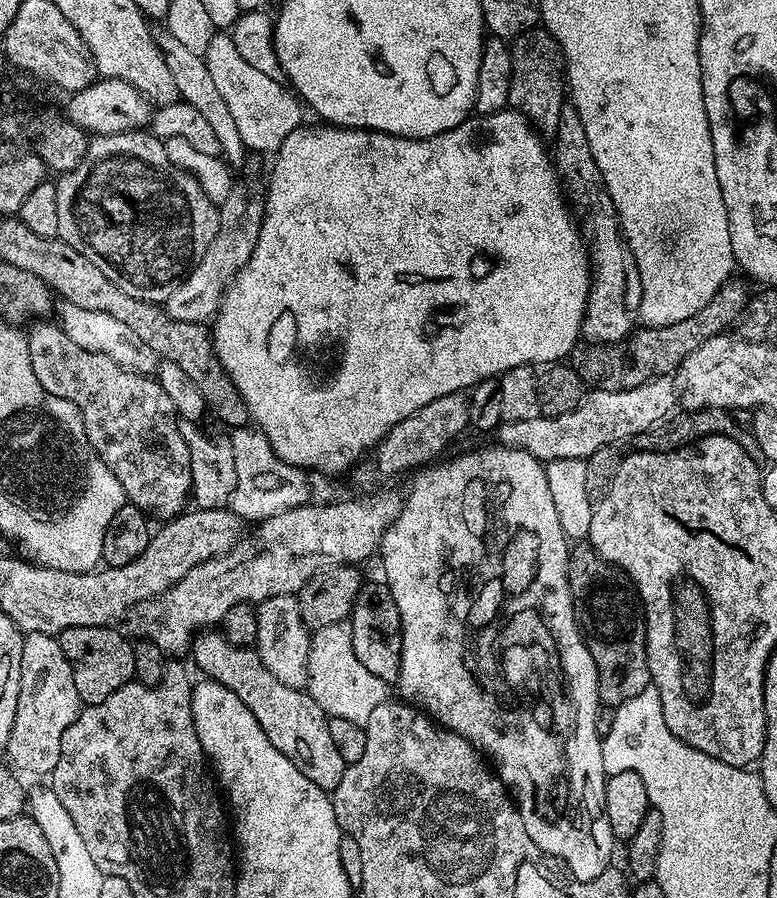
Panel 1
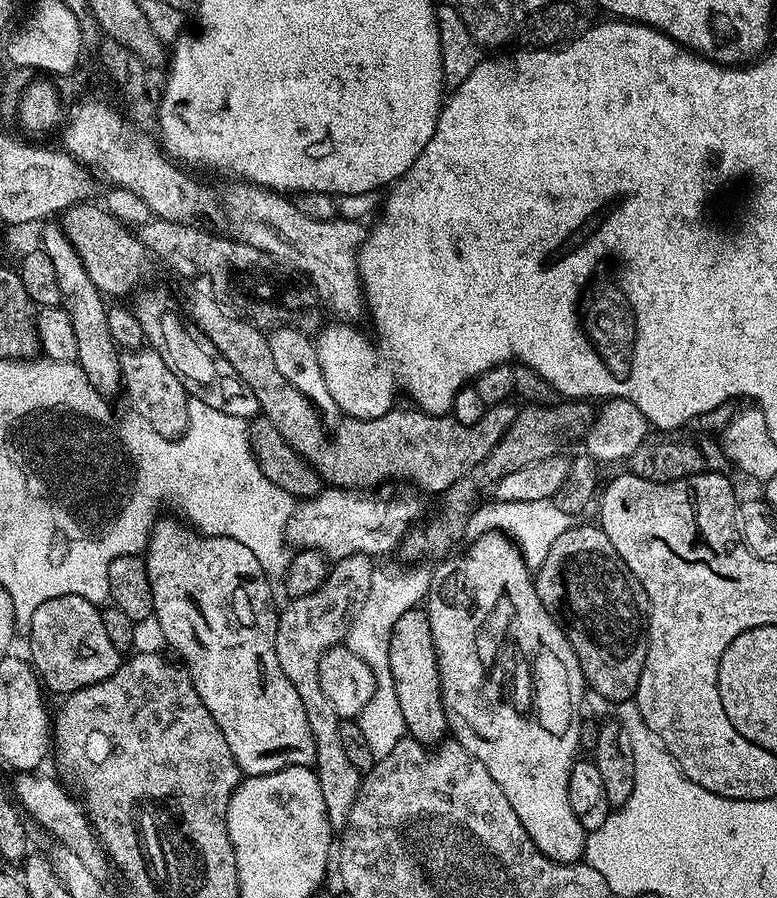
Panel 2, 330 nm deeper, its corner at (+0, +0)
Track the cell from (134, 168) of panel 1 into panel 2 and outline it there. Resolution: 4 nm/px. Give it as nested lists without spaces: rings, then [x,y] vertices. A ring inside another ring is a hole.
[[[148,292],[145,296],[139,296],[135,297],[137,300],[136,304],[134,303],[134,311],[138,322],[142,322],[145,341],[160,355],[162,362],[166,362],[166,366],[174,370],[176,377],[184,381],[195,399],[206,402],[206,406],[214,406],[214,410],[222,410],[222,414],[230,414],[247,421],[251,421],[254,416],[261,415],[258,398],[254,398],[254,390],[250,390],[246,382],[238,378],[234,366],[230,366],[230,362],[222,358],[222,354],[214,346],[214,342],[210,342],[210,338],[203,336],[195,326],[189,327],[186,320],[186,325],[184,325],[184,320],[176,313],[176,304],[170,297],[163,296],[160,292]]]

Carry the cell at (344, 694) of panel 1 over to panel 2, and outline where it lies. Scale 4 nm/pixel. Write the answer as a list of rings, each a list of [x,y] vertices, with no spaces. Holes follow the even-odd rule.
[[[412,562],[404,568],[377,567],[370,578],[370,594],[366,594],[366,602],[356,611],[356,617],[348,628],[346,647],[374,674],[374,694],[366,706],[362,706],[359,716],[355,717],[358,730],[362,730],[370,750],[374,750],[377,760],[386,758],[398,742],[406,738],[402,706],[398,706],[398,694],[394,690],[394,674],[390,674],[390,634],[394,630],[394,622],[406,614],[406,610],[417,607],[427,597],[432,585],[432,568],[420,562]]]

